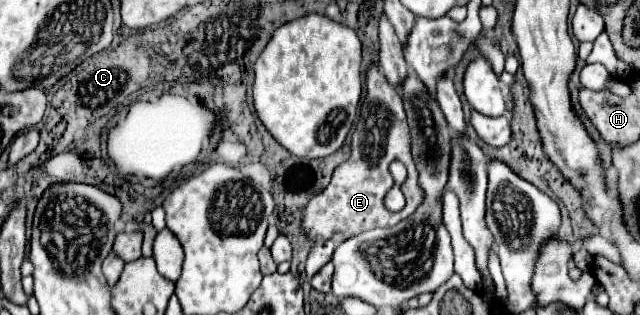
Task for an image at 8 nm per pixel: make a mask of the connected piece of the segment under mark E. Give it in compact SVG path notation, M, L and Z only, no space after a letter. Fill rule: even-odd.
M372 63L366 69L366 99L360 107L360 119L352 135L352 155L342 165L338 165L328 187L318 195L314 195L304 207L300 227L310 241L316 241L318 237L332 239L338 233L344 239L348 239L362 231L370 231L374 227L392 227L416 211L416 207L422 203L424 193L418 187L416 167L410 155L408 133L410 131L406 123L406 113L398 91L390 87L388 79L384 79L378 63ZM392 161L404 163L408 171L408 177L402 183L402 193L406 195L406 207L398 213L388 211L382 201L384 195L394 185L394 177L388 169Z

